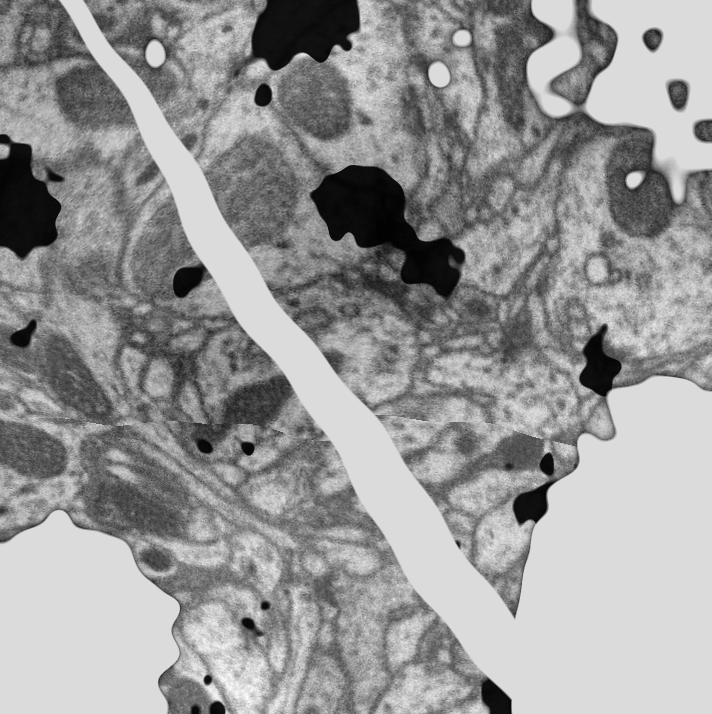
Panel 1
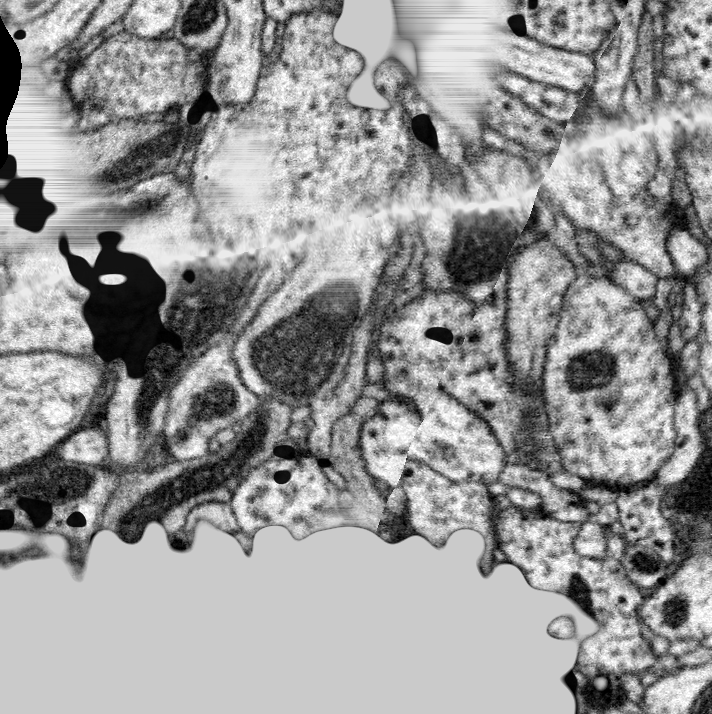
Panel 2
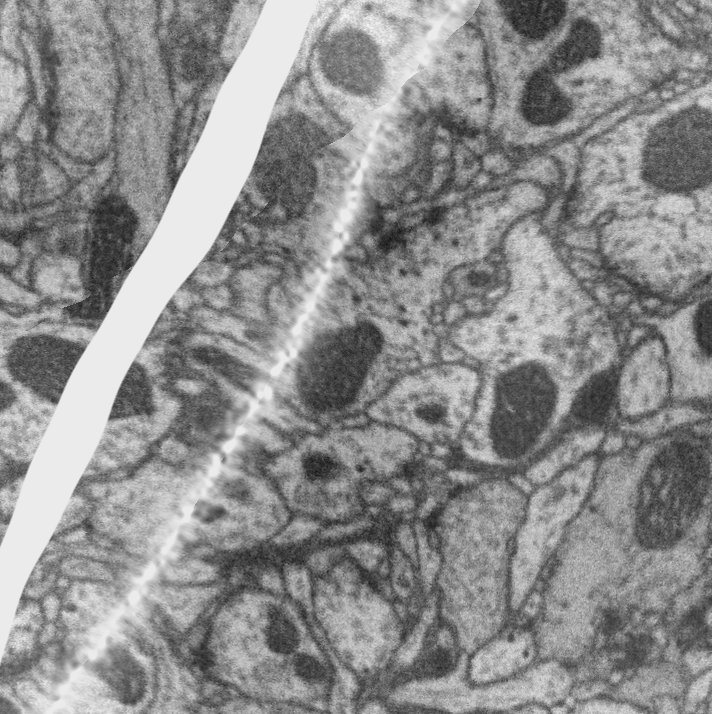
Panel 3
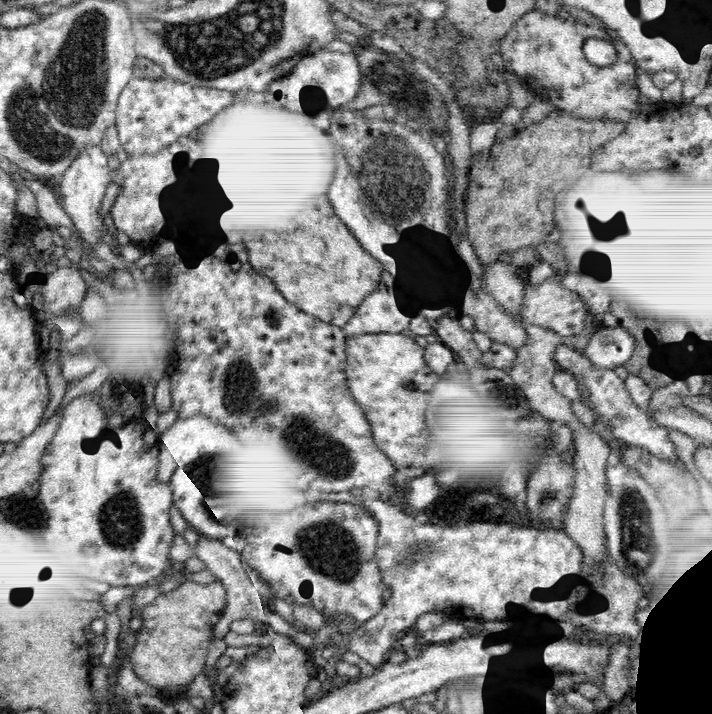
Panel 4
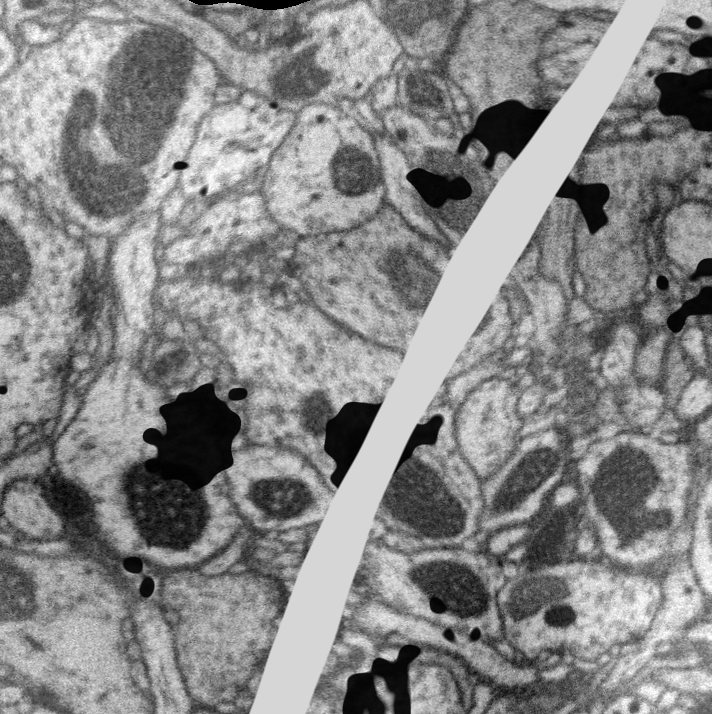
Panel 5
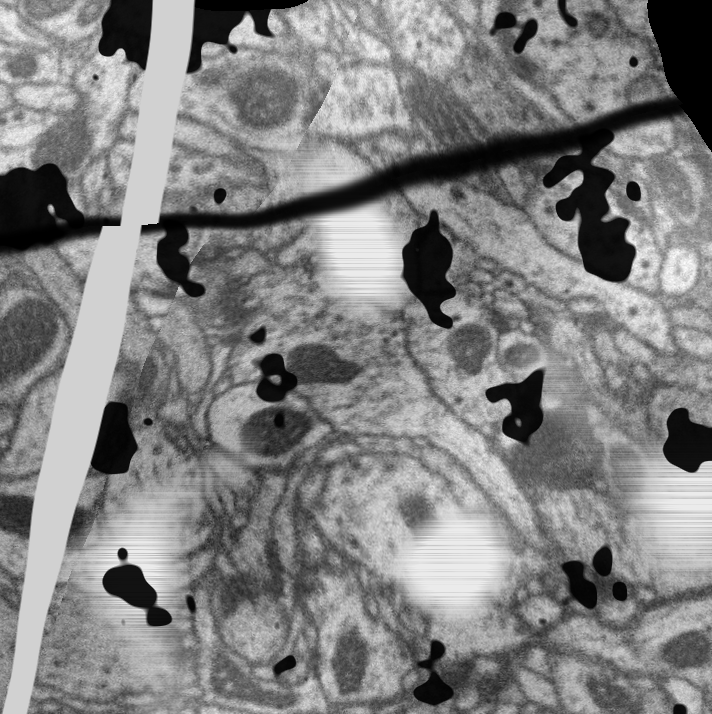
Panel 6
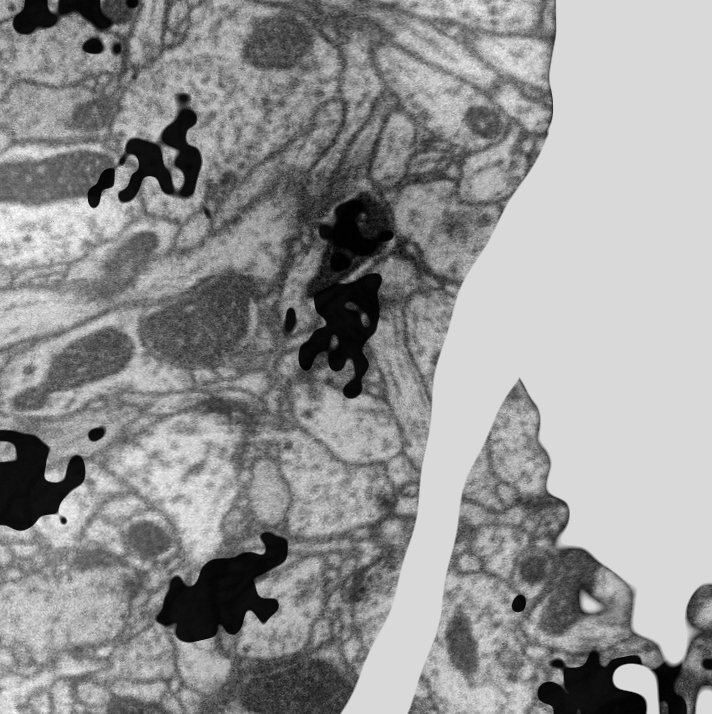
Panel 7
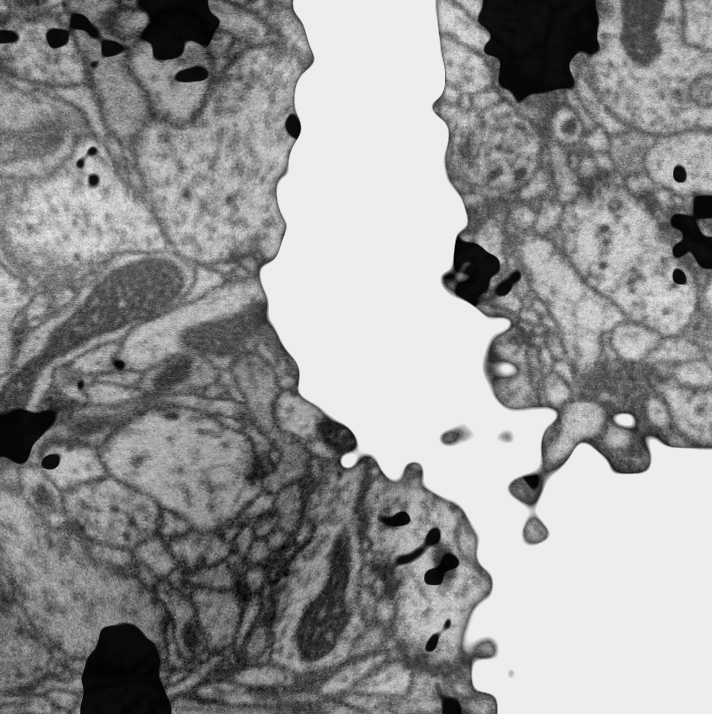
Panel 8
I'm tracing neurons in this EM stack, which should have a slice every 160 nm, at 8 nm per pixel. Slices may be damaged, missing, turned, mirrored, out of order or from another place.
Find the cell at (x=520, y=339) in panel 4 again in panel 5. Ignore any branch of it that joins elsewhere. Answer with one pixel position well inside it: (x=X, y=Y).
(x=402, y=194)

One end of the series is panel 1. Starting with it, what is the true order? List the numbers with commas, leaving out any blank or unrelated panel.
1, 3, 5, 4, 6, 8, 2, 7

